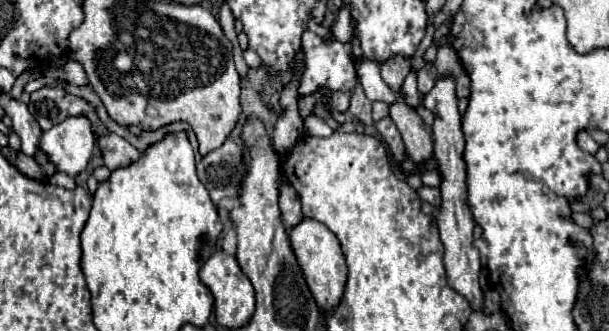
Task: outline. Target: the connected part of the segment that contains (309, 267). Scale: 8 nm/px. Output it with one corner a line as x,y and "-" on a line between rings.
305,218
299,226
291,228
291,246
293,246
293,252
297,254
299,266
305,274
305,280
307,280
307,286
309,286
313,298
317,300
319,310
333,312
337,308
337,304
341,304
345,284
347,284
347,264
345,264
345,256
341,252
339,240
321,222

